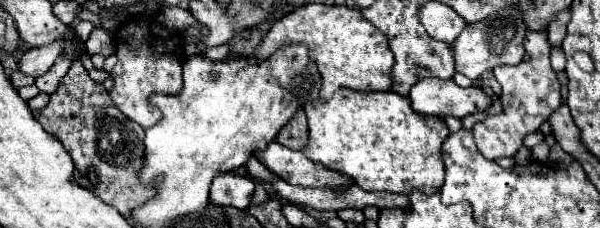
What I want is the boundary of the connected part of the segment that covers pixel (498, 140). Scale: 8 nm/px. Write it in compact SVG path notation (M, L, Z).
M530 30L526 34L526 52L530 54L528 62L522 60L516 66L496 66L496 70L492 70L494 78L502 86L502 112L496 116L486 116L486 120L476 122L472 128L478 150L490 160L514 156L522 148L526 134L540 130L540 126L550 118L550 114L562 104L560 84L556 80L556 72L550 66L550 44L546 32Z

